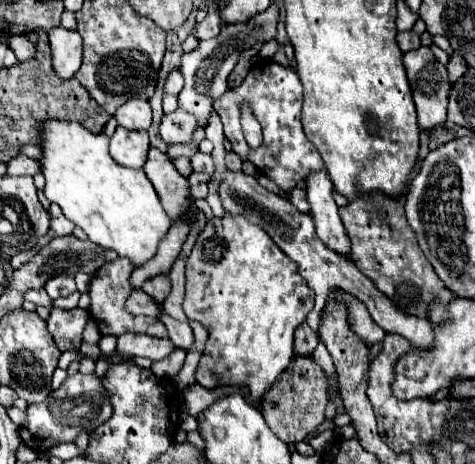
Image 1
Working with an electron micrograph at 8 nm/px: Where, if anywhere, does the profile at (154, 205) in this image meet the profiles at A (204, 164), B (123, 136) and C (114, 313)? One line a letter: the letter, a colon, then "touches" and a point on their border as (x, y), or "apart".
A: apart
B: touches (119, 163)
C: touches (128, 260)

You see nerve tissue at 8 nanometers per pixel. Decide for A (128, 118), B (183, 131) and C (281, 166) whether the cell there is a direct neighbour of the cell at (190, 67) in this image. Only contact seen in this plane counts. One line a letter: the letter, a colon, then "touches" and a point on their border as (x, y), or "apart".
A: apart
B: touches (190, 115)
C: touches (217, 99)

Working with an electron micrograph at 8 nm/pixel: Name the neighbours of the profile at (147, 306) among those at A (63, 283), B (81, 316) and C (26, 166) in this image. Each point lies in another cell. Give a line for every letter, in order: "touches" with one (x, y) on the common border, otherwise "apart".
A: apart
B: apart
C: apart

